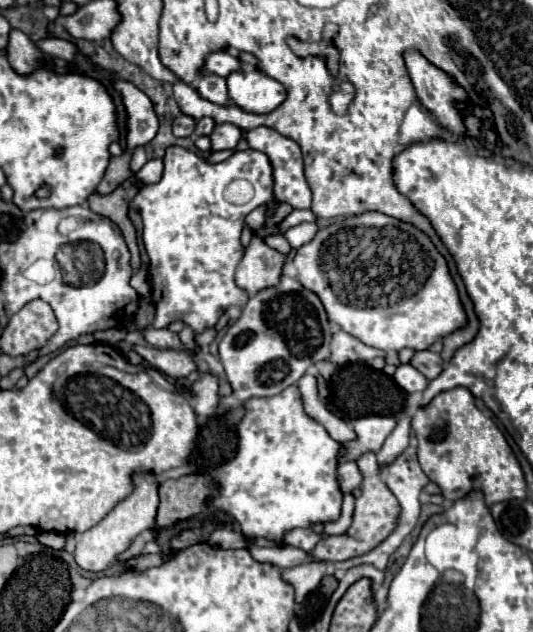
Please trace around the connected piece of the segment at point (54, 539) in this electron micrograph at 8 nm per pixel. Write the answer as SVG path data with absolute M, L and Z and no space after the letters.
M39 531L37 535L37 541L43 545L43 547L51 547L51 549L55 549L55 551L61 551L61 549L65 549L65 535L61 535L61 533L55 533L55 531Z

